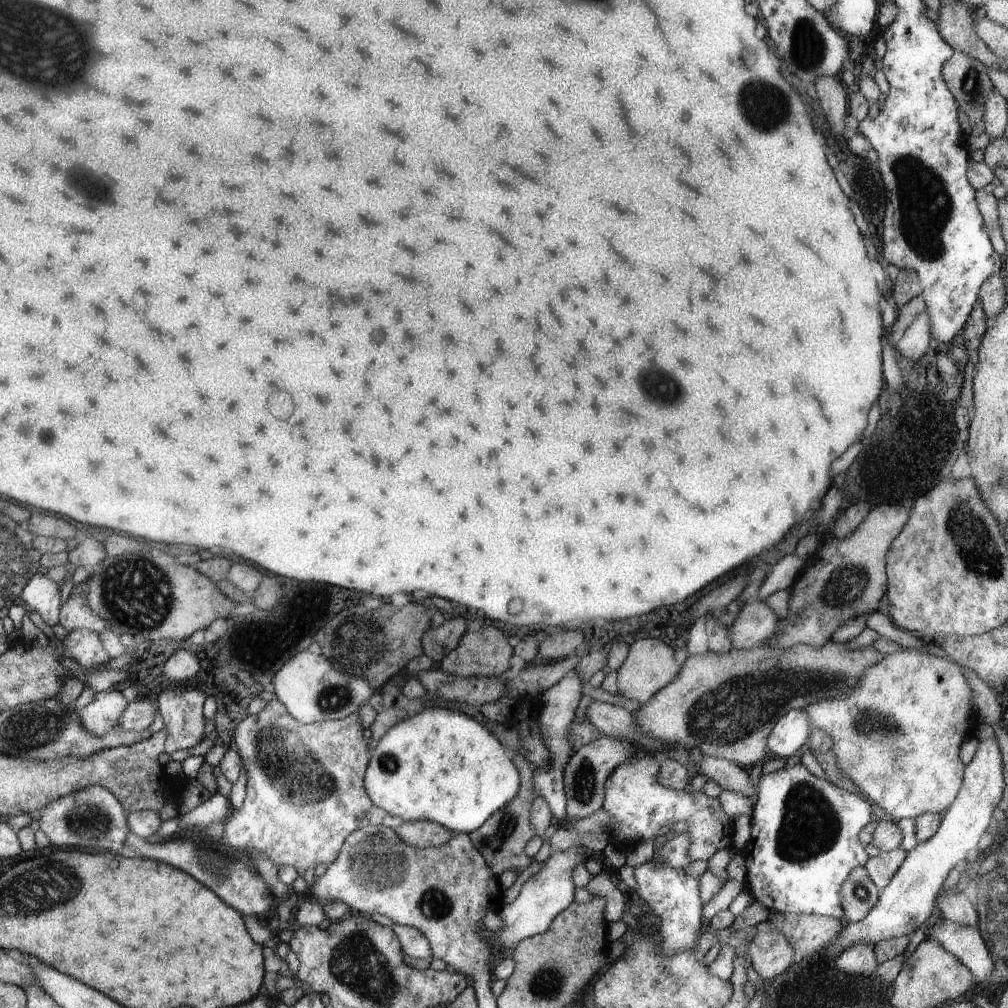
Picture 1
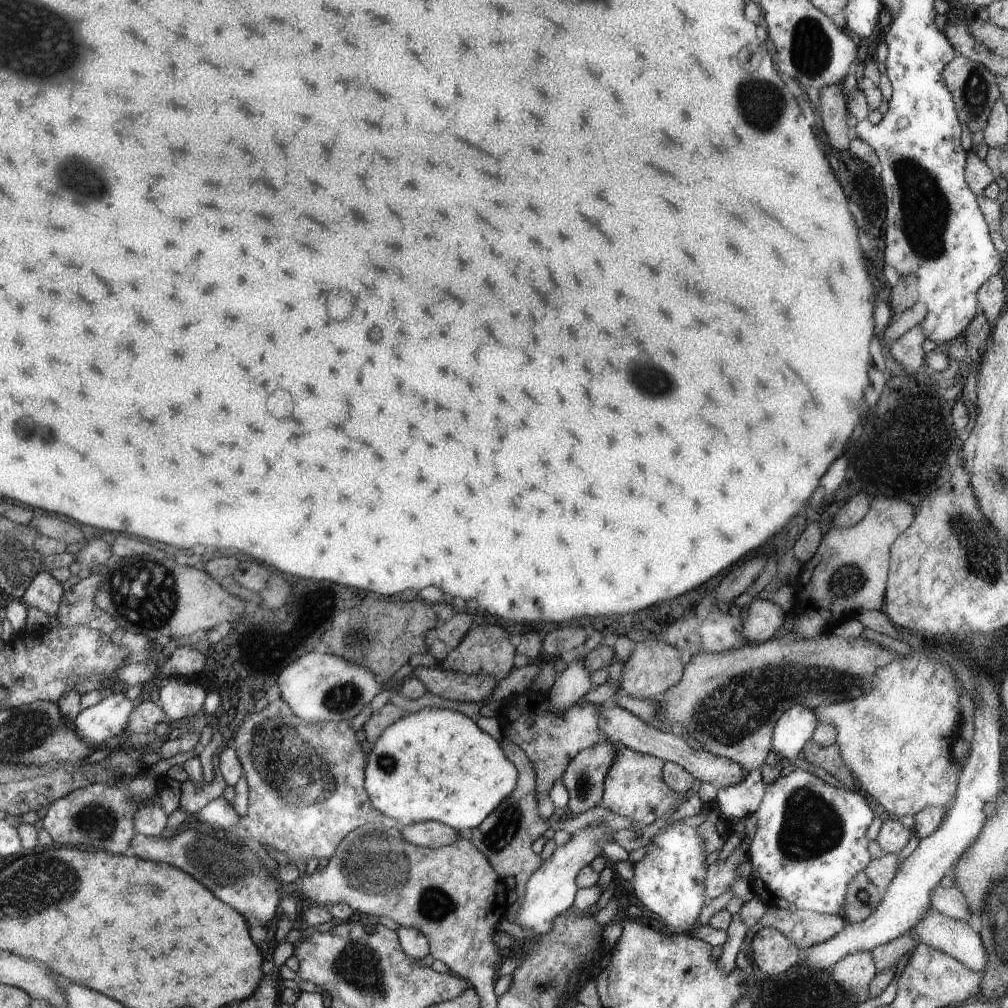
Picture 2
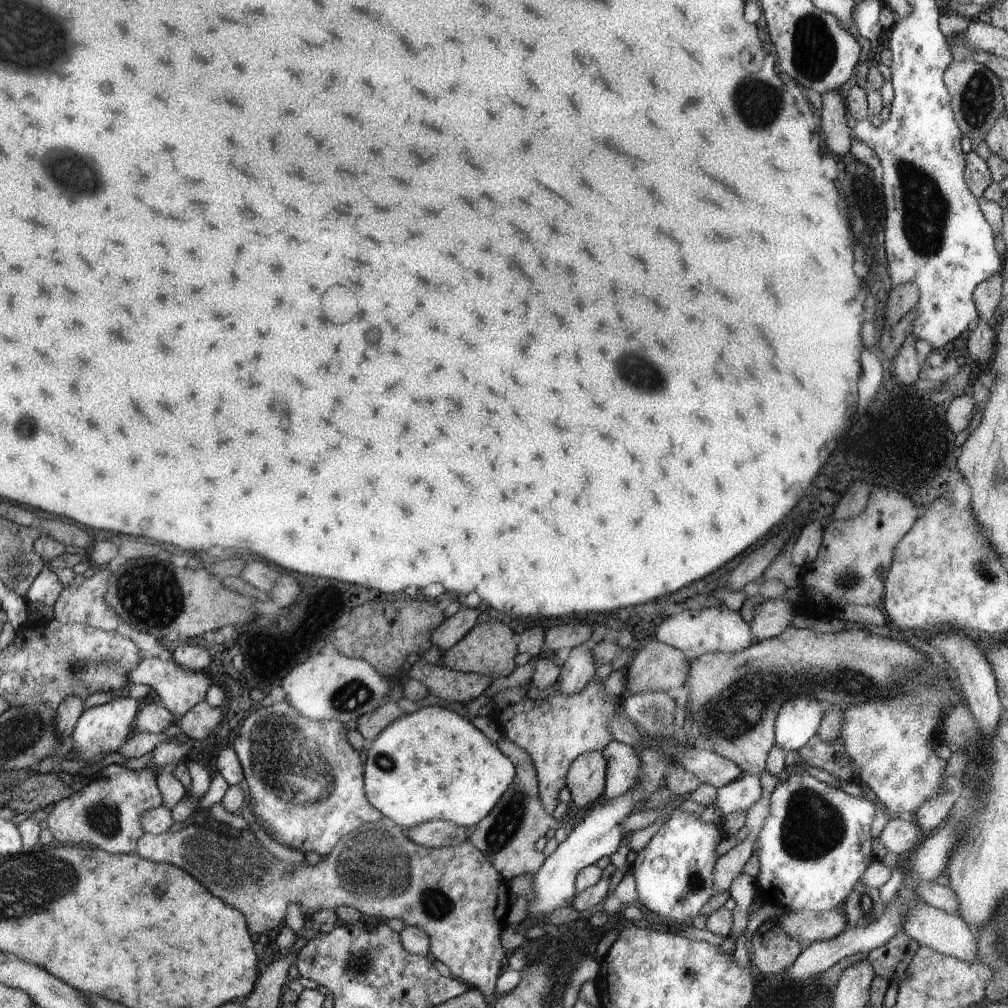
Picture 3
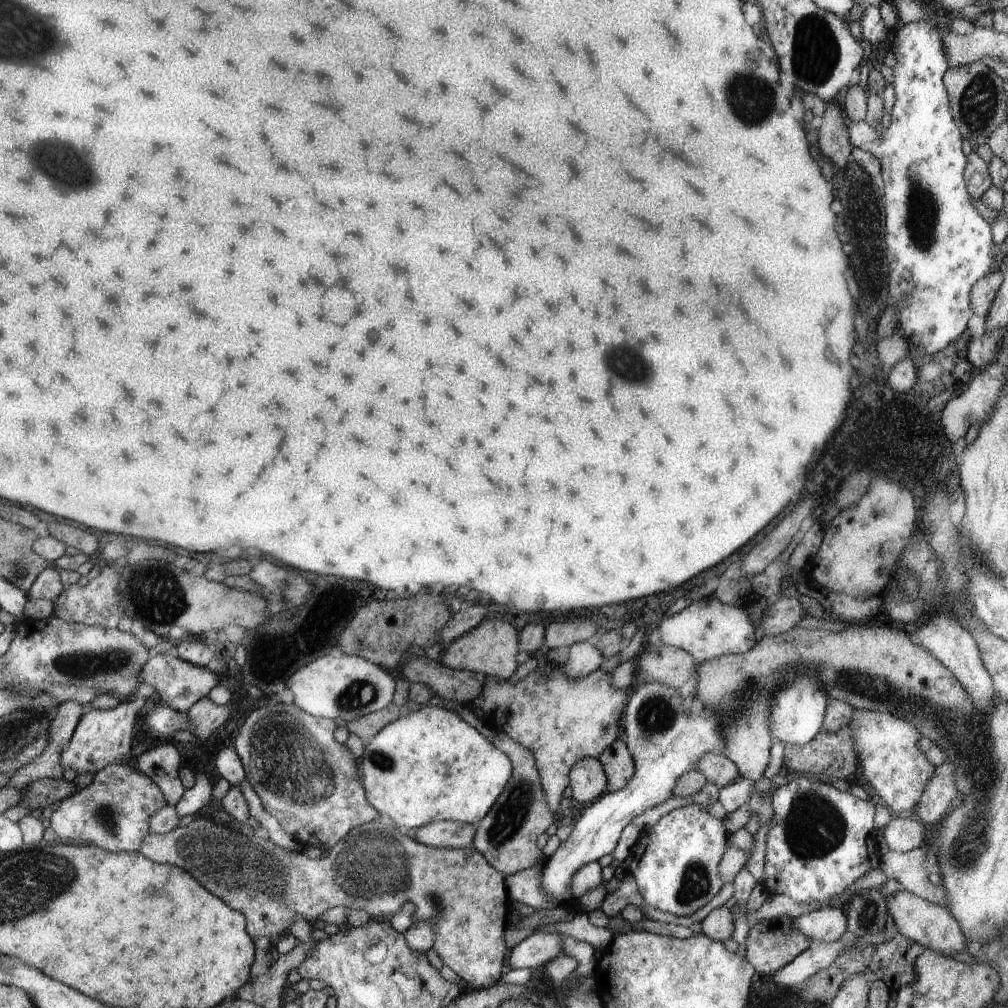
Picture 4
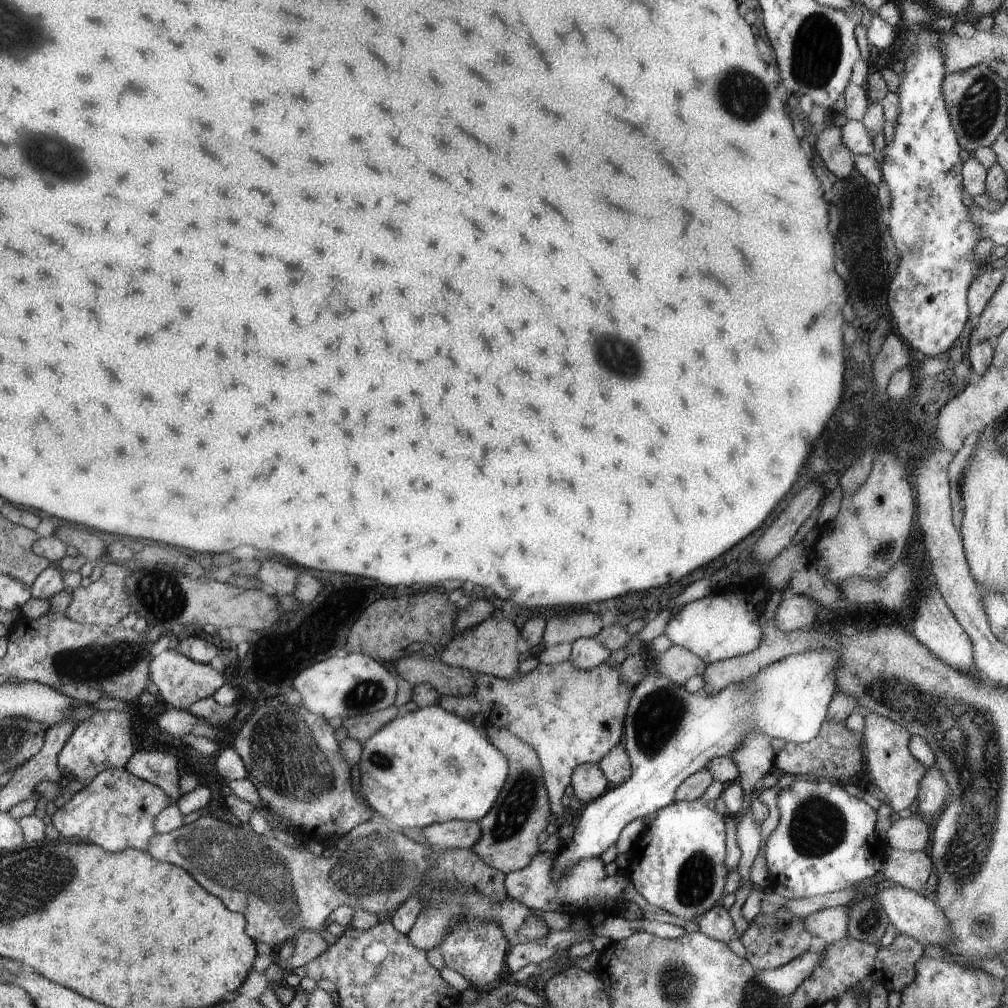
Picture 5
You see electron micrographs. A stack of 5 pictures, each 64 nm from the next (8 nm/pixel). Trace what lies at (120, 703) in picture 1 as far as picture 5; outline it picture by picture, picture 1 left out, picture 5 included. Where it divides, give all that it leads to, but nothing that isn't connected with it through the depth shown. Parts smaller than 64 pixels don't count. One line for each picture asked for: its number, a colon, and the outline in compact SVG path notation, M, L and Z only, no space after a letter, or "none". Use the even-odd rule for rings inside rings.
2: M121 688L107 690L107 696L101 698L95 706L85 708L75 720L73 726L79 732L79 738L91 744L101 744L109 736L117 736L125 730L127 718L135 702L123 696Z
3: M113 694L111 700L103 706L93 706L89 710L83 710L81 716L75 722L73 734L69 738L69 744L75 746L75 750L79 750L79 756L75 756L75 760L95 760L101 762L101 758L109 752L115 752L115 748L119 744L123 744L125 740L129 740L131 730L133 730L133 718L139 712L139 702L127 698L127 694Z
4: M121 700L115 708L109 710L91 710L87 708L85 714L79 718L71 740L61 750L61 766L63 768L75 768L77 774L81 772L99 772L107 764L119 764L125 766L125 762L131 758L129 748L133 746L133 728L137 724L137 714L143 706L143 700Z
5: M135 706L131 710L131 714L123 714L123 712L99 712L95 710L87 720L77 722L73 734L69 736L69 740L65 742L65 746L61 748L59 756L57 756L57 766L61 770L63 776L71 776L73 780L77 778L81 784L89 784L99 772L105 772L109 768L125 768L125 764L129 762L129 758L135 754L133 748L133 714L141 710L139 706Z

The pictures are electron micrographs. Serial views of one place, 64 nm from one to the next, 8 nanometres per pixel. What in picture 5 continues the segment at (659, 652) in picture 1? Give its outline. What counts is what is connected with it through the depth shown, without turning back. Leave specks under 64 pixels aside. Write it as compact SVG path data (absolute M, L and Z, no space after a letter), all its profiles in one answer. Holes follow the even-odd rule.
M671 646L661 654L655 654L649 650L645 654L645 664L647 664L649 672L653 672L655 676L665 676L681 688L687 684L687 680L691 676L703 674L705 666L707 666L701 658L697 658L695 654L691 654L689 650L679 648L679 646Z

